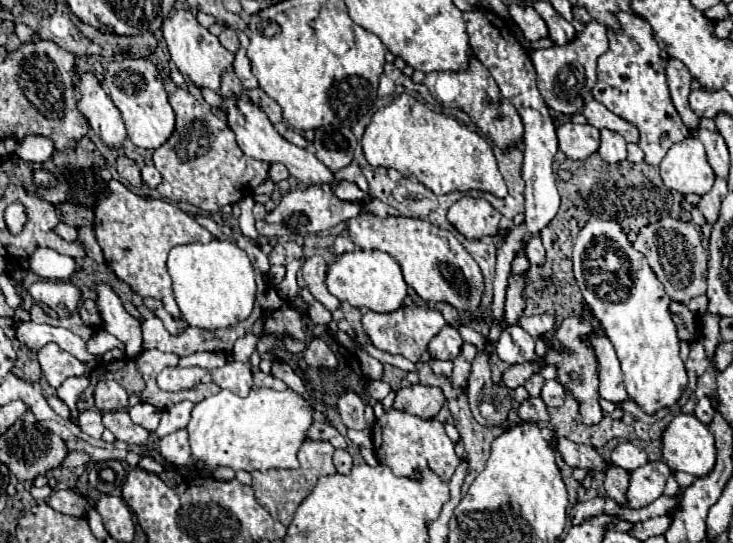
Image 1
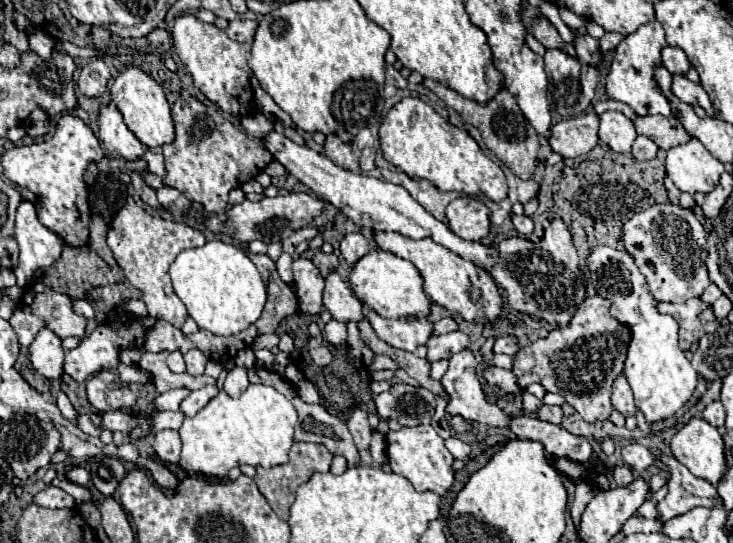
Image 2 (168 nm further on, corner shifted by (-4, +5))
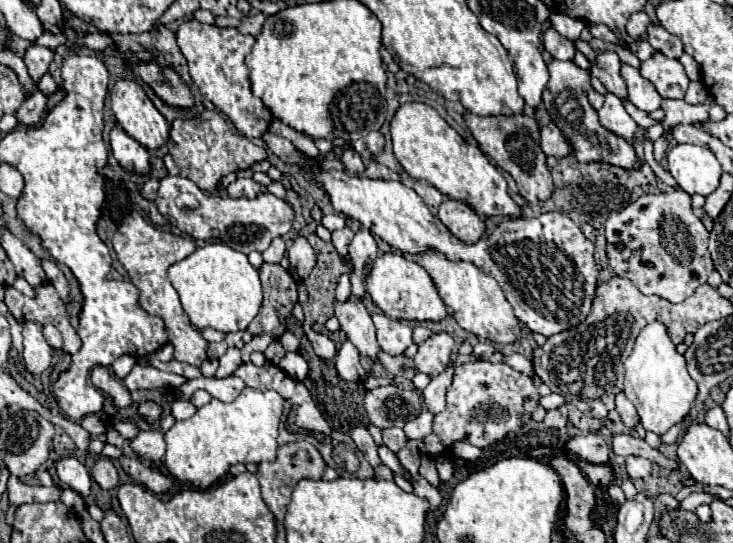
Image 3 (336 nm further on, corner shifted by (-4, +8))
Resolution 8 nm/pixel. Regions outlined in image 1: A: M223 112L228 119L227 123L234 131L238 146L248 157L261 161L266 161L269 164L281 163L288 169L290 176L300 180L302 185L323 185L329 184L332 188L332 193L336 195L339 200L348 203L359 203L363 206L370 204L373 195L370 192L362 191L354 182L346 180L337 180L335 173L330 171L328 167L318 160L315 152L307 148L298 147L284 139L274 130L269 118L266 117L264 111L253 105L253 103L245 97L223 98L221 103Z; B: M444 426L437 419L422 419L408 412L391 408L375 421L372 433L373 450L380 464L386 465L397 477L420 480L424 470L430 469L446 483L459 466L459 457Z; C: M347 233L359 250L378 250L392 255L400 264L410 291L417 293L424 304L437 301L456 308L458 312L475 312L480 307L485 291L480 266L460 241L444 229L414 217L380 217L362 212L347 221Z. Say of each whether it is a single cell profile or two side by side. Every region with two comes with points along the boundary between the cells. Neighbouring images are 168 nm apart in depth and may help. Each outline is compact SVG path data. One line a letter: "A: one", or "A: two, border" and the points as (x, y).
A: one
B: one
C: one

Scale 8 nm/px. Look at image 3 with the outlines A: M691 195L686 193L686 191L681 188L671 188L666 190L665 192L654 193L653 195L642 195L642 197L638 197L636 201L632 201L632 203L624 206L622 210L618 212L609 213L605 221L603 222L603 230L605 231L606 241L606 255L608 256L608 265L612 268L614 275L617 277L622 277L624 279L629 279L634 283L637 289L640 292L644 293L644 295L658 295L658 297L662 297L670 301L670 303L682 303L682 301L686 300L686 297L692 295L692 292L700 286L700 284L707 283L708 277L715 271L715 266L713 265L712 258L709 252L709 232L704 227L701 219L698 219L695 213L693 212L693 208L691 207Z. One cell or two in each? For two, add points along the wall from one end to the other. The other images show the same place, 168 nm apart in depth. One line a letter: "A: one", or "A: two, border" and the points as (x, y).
A: one

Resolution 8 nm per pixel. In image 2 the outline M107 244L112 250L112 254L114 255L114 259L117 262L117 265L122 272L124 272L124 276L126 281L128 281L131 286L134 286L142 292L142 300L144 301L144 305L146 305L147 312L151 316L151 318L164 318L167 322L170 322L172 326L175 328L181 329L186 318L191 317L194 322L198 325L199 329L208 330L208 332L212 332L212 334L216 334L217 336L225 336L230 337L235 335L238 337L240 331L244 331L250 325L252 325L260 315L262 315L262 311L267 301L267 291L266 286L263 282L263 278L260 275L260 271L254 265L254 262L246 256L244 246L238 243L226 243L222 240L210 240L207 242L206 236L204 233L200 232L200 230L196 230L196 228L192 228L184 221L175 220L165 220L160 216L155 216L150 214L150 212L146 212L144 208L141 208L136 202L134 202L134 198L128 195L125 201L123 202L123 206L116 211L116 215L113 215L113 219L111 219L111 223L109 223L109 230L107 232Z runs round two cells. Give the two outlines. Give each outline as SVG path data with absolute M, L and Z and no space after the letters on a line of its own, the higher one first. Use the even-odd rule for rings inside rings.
M128 195L123 206L113 215L107 232L107 244L126 281L142 292L142 300L151 318L164 318L175 328L181 329L189 318L186 306L174 290L169 268L180 251L201 247L206 244L206 236L184 221L165 220L141 208L134 198Z
M210 240L204 246L182 250L172 262L169 275L189 317L199 329L217 336L238 337L240 331L260 318L267 301L266 286L260 271L246 256L244 246L238 243Z

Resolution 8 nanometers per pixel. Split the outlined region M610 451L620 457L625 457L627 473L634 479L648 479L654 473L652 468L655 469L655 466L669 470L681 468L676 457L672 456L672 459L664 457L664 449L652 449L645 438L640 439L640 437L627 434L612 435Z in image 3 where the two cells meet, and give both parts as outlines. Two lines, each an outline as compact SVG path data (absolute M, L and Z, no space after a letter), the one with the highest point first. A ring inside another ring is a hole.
M619 434L612 435L610 442L610 451L620 457L629 457L635 455L649 459L650 462L656 467L668 468L669 470L679 470L680 464L677 462L676 457L672 456L672 459L664 457L664 449L654 450L645 438L633 437L632 435Z
M635 455L625 458L625 466L631 478L641 478L642 480L648 479L654 473L652 468L655 469L655 465L649 459Z

